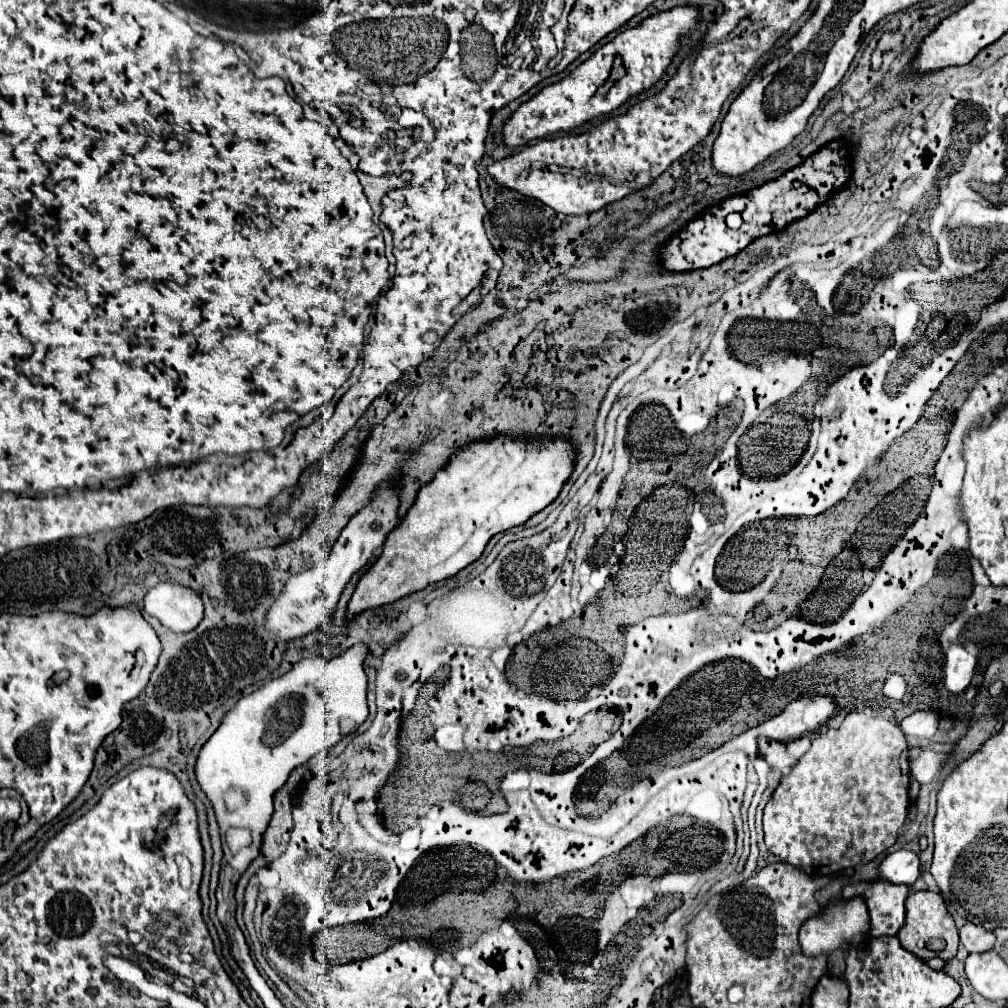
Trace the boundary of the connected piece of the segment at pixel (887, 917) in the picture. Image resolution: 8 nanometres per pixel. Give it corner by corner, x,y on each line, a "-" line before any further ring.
885,879
867,882
848,882
842,890
846,900
861,897
869,909
869,935
897,935
905,923
905,899
909,887
893,885

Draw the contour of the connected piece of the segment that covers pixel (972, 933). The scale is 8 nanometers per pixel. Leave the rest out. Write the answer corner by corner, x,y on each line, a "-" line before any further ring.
965,923
959,929
959,937
969,953
983,953
983,951
993,949
993,945
995,945
993,931
987,931
975,923

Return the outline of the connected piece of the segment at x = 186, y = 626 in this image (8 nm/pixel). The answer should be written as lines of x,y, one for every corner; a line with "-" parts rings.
159,583
145,597
145,611
175,633
193,631
203,619
201,597
181,583

